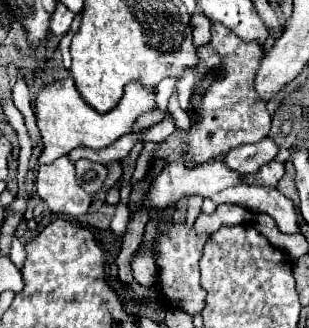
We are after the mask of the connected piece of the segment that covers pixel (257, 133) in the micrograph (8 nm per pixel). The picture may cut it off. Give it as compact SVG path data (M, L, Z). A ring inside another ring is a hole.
M212 31L212 47L218 51L218 55L224 61L224 69L218 79L212 81L208 93L202 99L202 111L198 121L190 127L188 133L174 131L164 143L160 143L156 155L150 159L150 169L154 173L160 173L166 165L180 159L188 161L194 159L198 163L216 161L222 157L222 153L244 145L244 143L256 143L264 139L270 131L270 115L266 105L256 97L254 91L254 75L258 71L258 65L262 61L262 49L258 43L244 43L236 35L214 35ZM188 139L188 151L182 153L180 141Z

